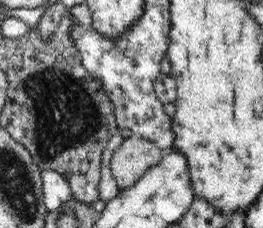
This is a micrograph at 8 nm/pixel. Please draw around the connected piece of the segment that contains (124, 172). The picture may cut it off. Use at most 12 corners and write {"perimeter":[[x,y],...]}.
{"perimeter":[[131,135],[111,156],[119,190],[159,164],[165,151]]}

